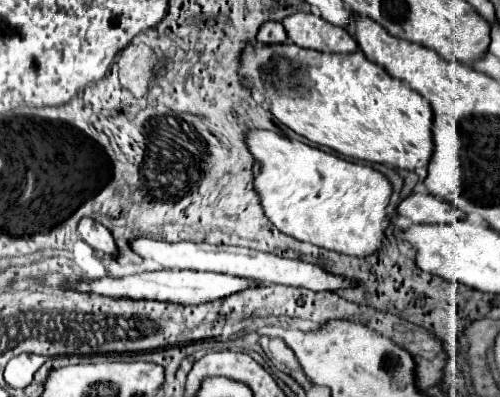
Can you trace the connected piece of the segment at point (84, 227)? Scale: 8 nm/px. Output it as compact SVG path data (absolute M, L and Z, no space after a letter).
M83 218L83 220L79 222L79 234L81 234L81 238L83 238L93 250L101 250L103 254L107 254L107 256L111 256L111 258L117 258L117 256L119 256L117 244L115 244L111 232L109 232L103 224L99 224L99 222L91 220L91 218Z

